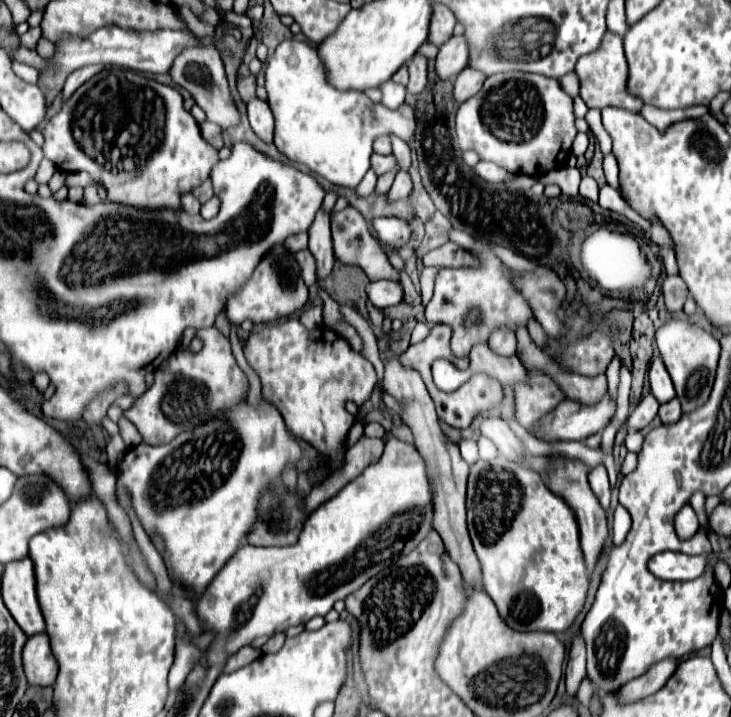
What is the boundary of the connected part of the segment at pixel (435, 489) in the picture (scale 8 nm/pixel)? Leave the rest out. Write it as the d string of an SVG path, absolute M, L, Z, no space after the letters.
M398 357L386 359L384 365L384 379L382 389L396 397L404 405L402 421L412 429L416 437L416 449L426 461L428 467L428 479L430 479L430 491L432 491L432 505L434 505L434 529L440 533L448 555L454 563L458 563L462 577L468 577L468 581L476 581L480 585L480 565L476 561L476 553L472 549L468 529L466 529L466 477L468 477L468 463L460 457L458 445L452 443L438 425L438 415L434 411L434 401L426 391L426 385L416 369L410 369L400 363Z

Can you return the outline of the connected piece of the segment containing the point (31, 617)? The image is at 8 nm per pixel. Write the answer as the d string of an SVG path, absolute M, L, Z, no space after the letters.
M28 557L24 561L12 561L4 567L2 597L14 621L28 637L44 631L44 617L34 585L34 563Z

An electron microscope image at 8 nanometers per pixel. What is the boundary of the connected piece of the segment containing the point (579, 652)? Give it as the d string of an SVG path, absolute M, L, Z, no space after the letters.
M576 633L570 649L570 661L566 667L566 695L570 699L576 697L580 683L586 677L586 653L584 653L584 641L580 641L580 633Z

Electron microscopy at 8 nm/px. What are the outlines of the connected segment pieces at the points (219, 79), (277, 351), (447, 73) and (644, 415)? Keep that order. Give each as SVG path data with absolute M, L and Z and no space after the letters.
M186 49L186 53L176 57L176 61L172 63L170 75L180 87L184 87L194 97L196 105L206 113L206 119L210 123L216 123L220 129L232 129L232 127L240 125L242 115L228 89L224 65L222 65L222 59L216 53L216 49Z
M298 317L268 323L252 331L244 341L248 365L260 375L262 391L278 407L288 429L330 457L330 471L338 469L344 459L344 437L354 425L354 415L344 409L346 401L362 407L376 383L376 371L368 359L356 353L350 343L334 329L306 329Z
M456 35L448 39L436 57L436 73L438 77L456 77L470 59L470 49L464 35Z
M652 393L646 395L646 397L638 403L638 407L630 413L630 417L628 417L628 427L630 427L630 431L640 431L640 429L644 429L644 427L658 415L658 407L660 407L660 403L652 397Z

